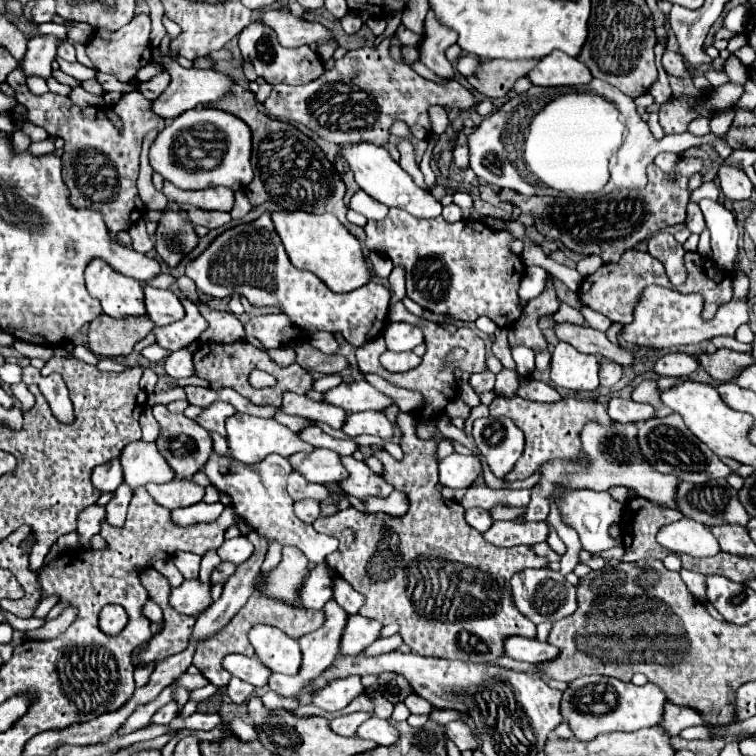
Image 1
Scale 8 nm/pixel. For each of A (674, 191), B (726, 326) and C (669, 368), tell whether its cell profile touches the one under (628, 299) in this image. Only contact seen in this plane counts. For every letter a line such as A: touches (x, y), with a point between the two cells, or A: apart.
A: touches (620, 257)
B: touches (640, 298)
C: apart

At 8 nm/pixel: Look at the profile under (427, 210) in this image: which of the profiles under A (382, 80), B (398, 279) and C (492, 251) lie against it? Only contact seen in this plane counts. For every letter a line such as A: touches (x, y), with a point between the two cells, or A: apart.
A: touches (362, 141)
B: apart
C: touches (413, 214)

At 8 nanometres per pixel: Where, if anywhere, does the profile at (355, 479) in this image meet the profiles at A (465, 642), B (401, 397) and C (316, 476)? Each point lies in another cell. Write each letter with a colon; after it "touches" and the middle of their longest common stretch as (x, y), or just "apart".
A: touches (386, 481)
B: apart
C: touches (345, 469)

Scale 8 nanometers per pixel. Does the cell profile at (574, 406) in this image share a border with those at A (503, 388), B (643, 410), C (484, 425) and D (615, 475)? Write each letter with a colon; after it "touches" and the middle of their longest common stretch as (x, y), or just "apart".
A: touches (505, 397)
B: touches (610, 416)
C: touches (520, 430)
D: touches (581, 447)

